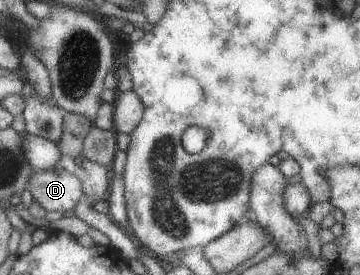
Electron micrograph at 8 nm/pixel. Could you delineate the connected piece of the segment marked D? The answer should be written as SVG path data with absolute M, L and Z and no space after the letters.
M58 165L33 171L29 176L27 189L31 191L33 202L46 212L59 211L64 215L73 213L84 194L79 178Z

